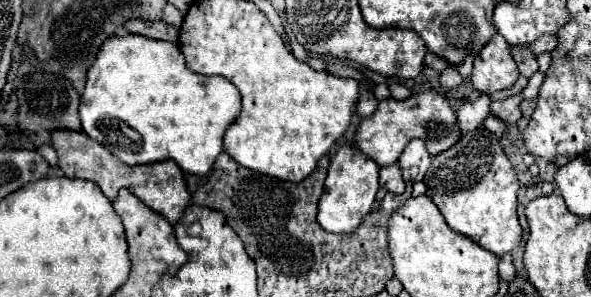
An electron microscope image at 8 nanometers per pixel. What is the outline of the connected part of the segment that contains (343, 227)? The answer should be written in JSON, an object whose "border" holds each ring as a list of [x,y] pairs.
{"border":[[[355,144],[337,146],[337,150],[331,158],[329,172],[327,172],[325,192],[319,202],[317,220],[319,220],[321,228],[327,232],[335,232],[335,234],[355,232],[355,228],[363,222],[365,214],[371,212],[375,194],[379,190],[377,178],[379,178],[379,166],[375,164],[375,160],[371,160],[369,156],[363,156],[363,152],[359,152],[359,148],[355,148]]]}

